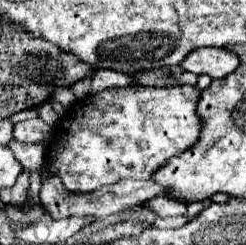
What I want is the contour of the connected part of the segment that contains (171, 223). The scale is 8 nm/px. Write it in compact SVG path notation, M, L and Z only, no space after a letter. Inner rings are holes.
M182 215L182 217L168 217L168 219L156 219L154 227L158 227L158 229L176 229L176 227L182 227L186 221L188 221L186 215Z

